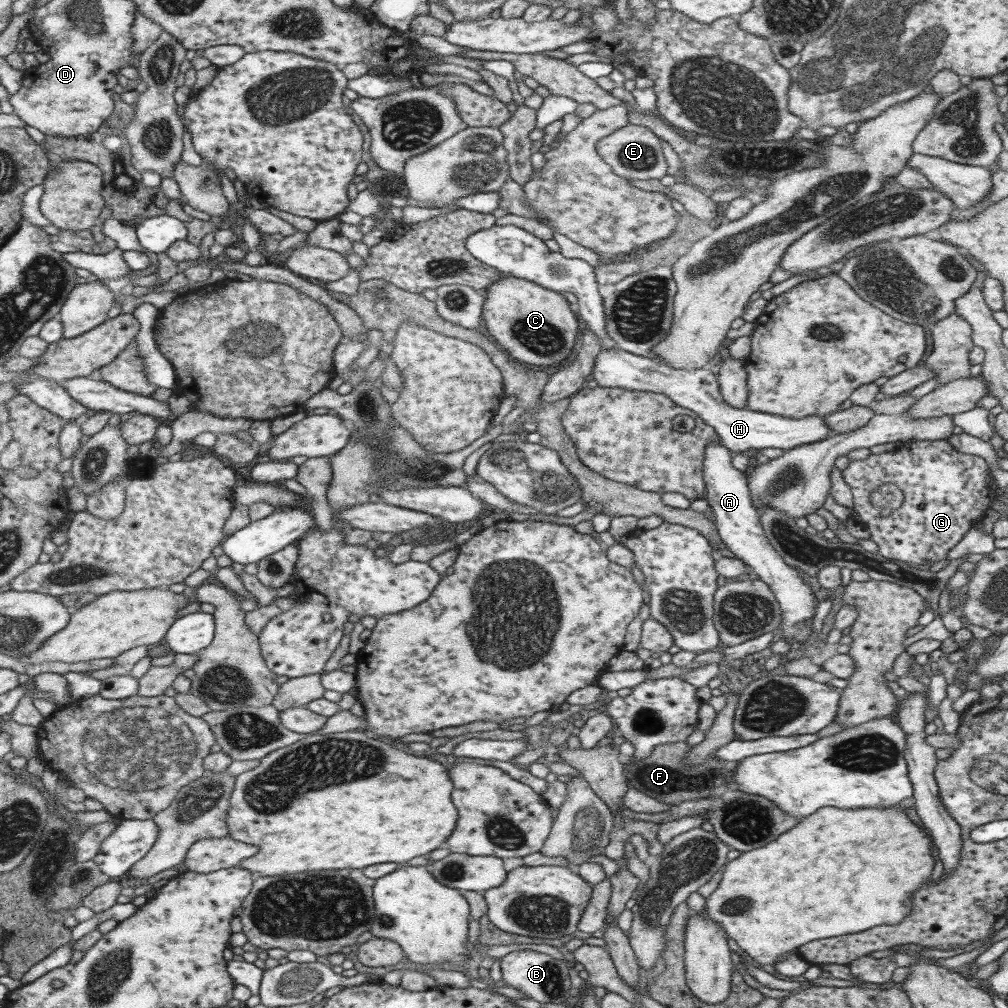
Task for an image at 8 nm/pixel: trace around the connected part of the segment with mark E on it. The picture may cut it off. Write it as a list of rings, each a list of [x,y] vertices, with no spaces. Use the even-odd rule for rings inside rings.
[[[627,124],[611,134],[600,138],[595,145],[596,153],[611,168],[614,174],[631,181],[661,179],[666,174],[667,165],[661,153],[659,137],[643,125]]]

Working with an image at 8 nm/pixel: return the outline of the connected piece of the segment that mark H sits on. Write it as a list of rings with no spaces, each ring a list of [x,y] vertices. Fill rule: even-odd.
[[[599,349],[590,374],[597,387],[649,391],[667,396],[677,406],[694,412],[707,426],[710,426],[731,455],[760,448],[780,448],[786,451],[831,436],[829,434],[831,430],[823,422],[824,416],[795,419],[747,408],[733,408],[724,402],[718,389],[716,375],[709,369],[671,368],[653,358],[629,354],[621,349]]]

